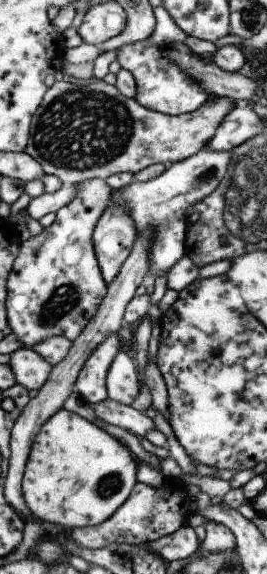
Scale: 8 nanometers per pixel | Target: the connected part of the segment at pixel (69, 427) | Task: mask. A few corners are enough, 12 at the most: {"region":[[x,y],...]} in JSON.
{"region":[[61,408],[33,440],[23,497],[68,531],[139,484],[118,439]]}

